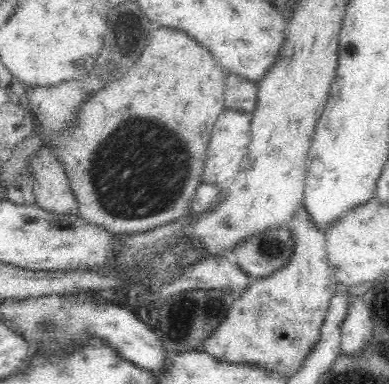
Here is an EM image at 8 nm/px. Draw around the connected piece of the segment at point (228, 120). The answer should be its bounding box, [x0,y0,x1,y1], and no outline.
[200,108,252,188]

